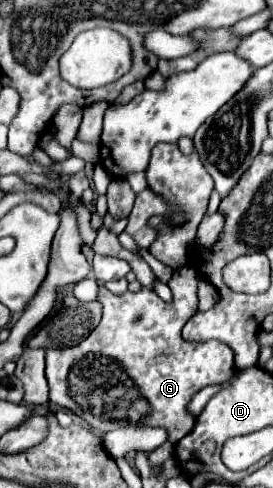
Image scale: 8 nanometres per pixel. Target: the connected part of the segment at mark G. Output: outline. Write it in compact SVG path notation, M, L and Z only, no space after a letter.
M191 262L175 270L169 282L171 292L173 292L171 302L163 302L149 288L143 288L137 294L127 292L127 294L115 296L107 288L101 286L97 294L97 302L103 308L99 326L81 344L73 348L47 350L45 374L49 382L49 400L57 406L71 410L79 418L83 418L99 434L125 428L125 426L135 426L135 428L163 426L169 432L168 441L174 445L179 442L185 434L191 432L195 424L195 418L191 418L185 410L191 396L205 386L227 382L235 368L233 352L229 346L223 346L221 342L193 344L181 338L181 328L187 324L191 316L197 314L199 280L201 280L201 274L195 270Z

